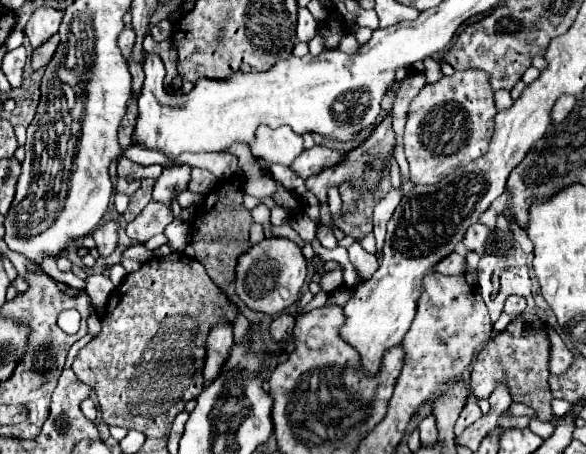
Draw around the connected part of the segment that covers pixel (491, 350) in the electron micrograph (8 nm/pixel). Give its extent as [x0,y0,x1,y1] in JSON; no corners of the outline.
[469,311,553,423]

